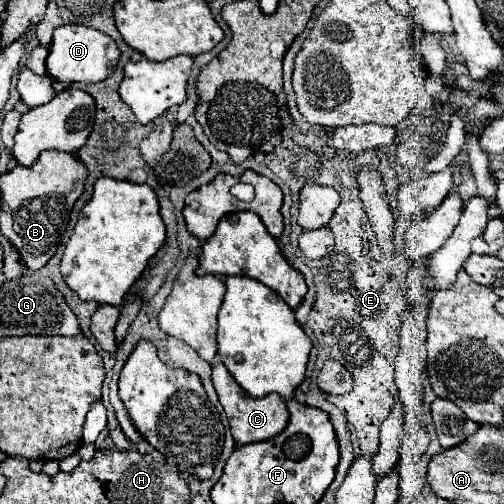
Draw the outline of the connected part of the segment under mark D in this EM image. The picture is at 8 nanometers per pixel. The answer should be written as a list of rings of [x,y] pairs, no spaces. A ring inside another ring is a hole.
[[[65,24],[53,32],[51,54],[47,56],[47,74],[61,82],[101,82],[113,74],[119,58],[121,50],[101,30],[81,24]]]

